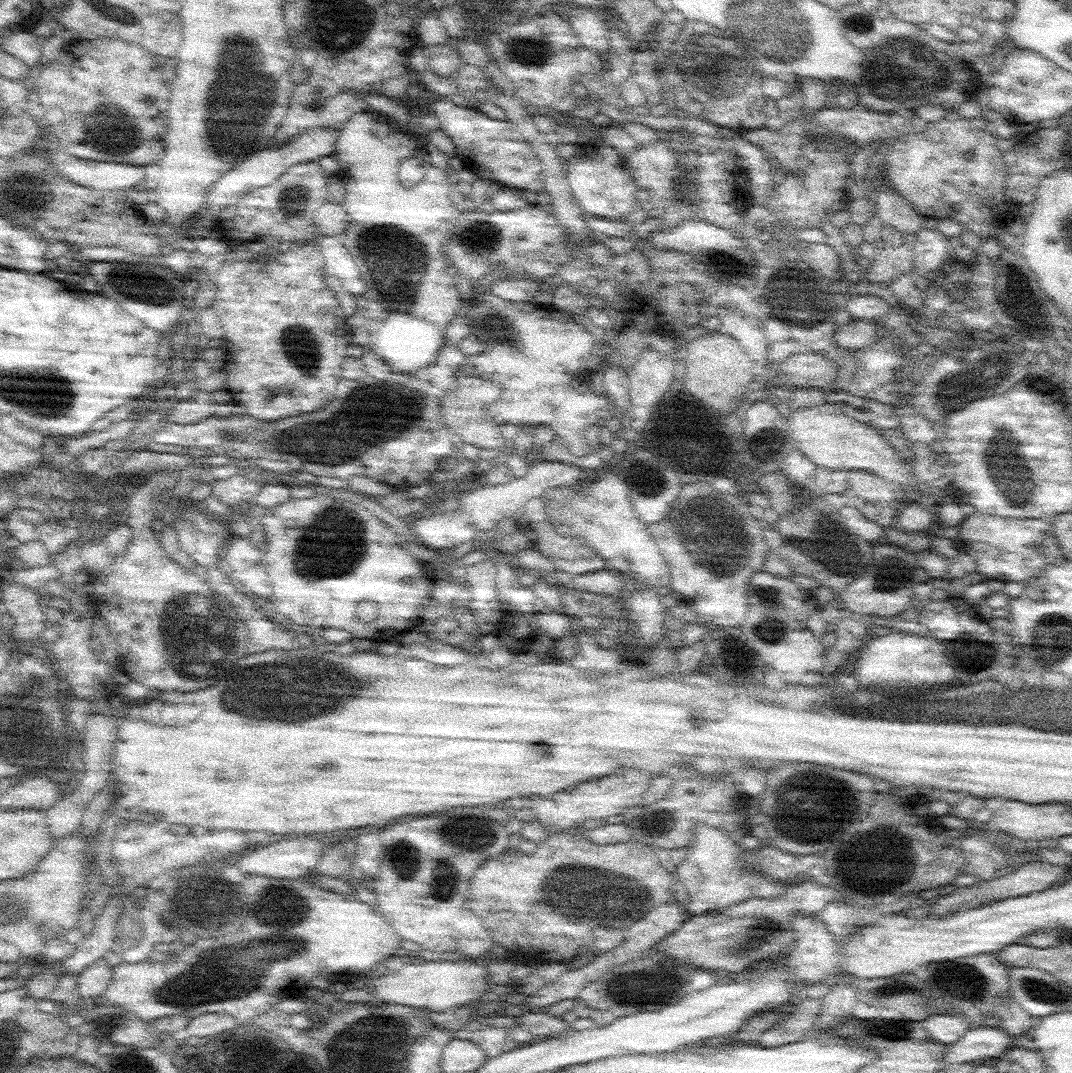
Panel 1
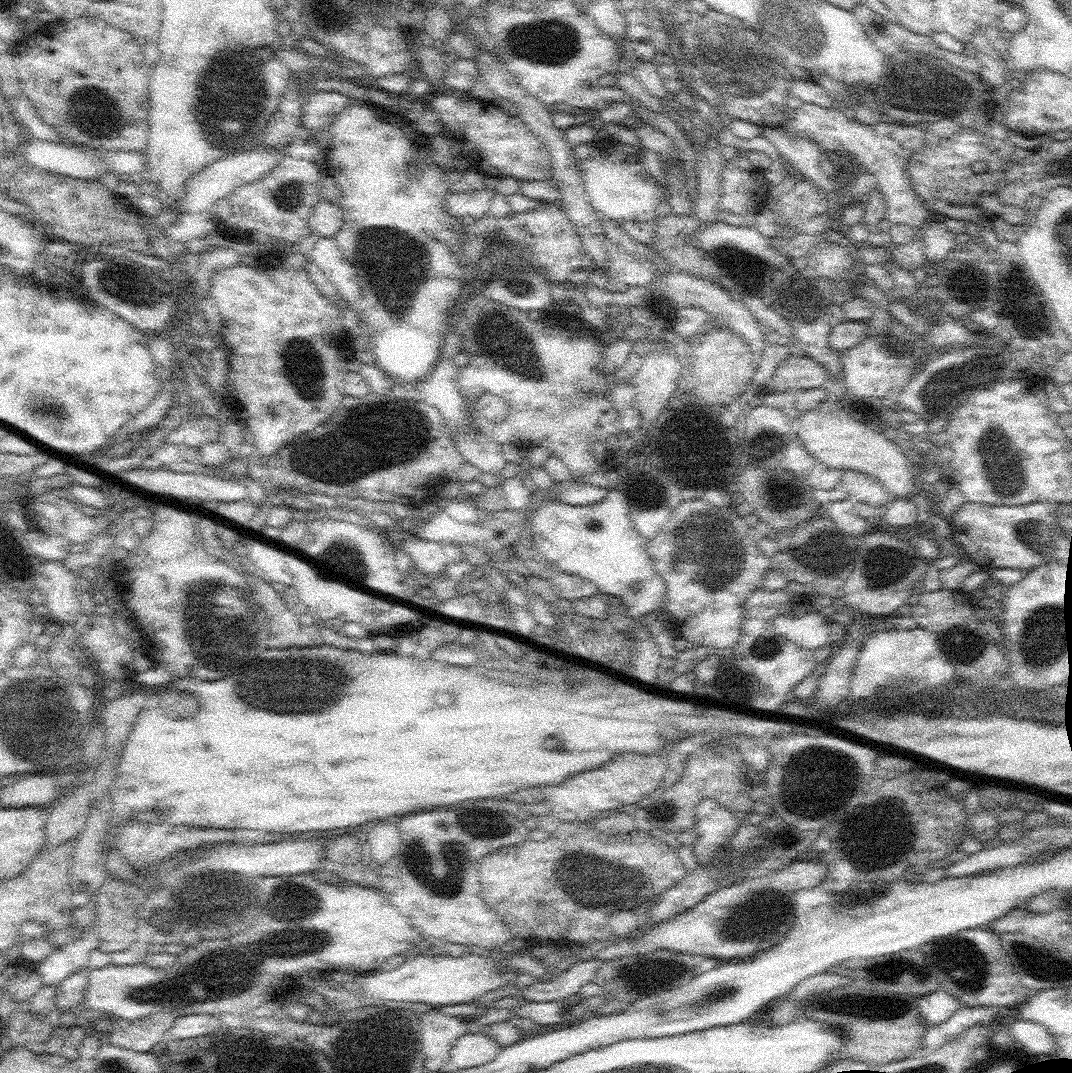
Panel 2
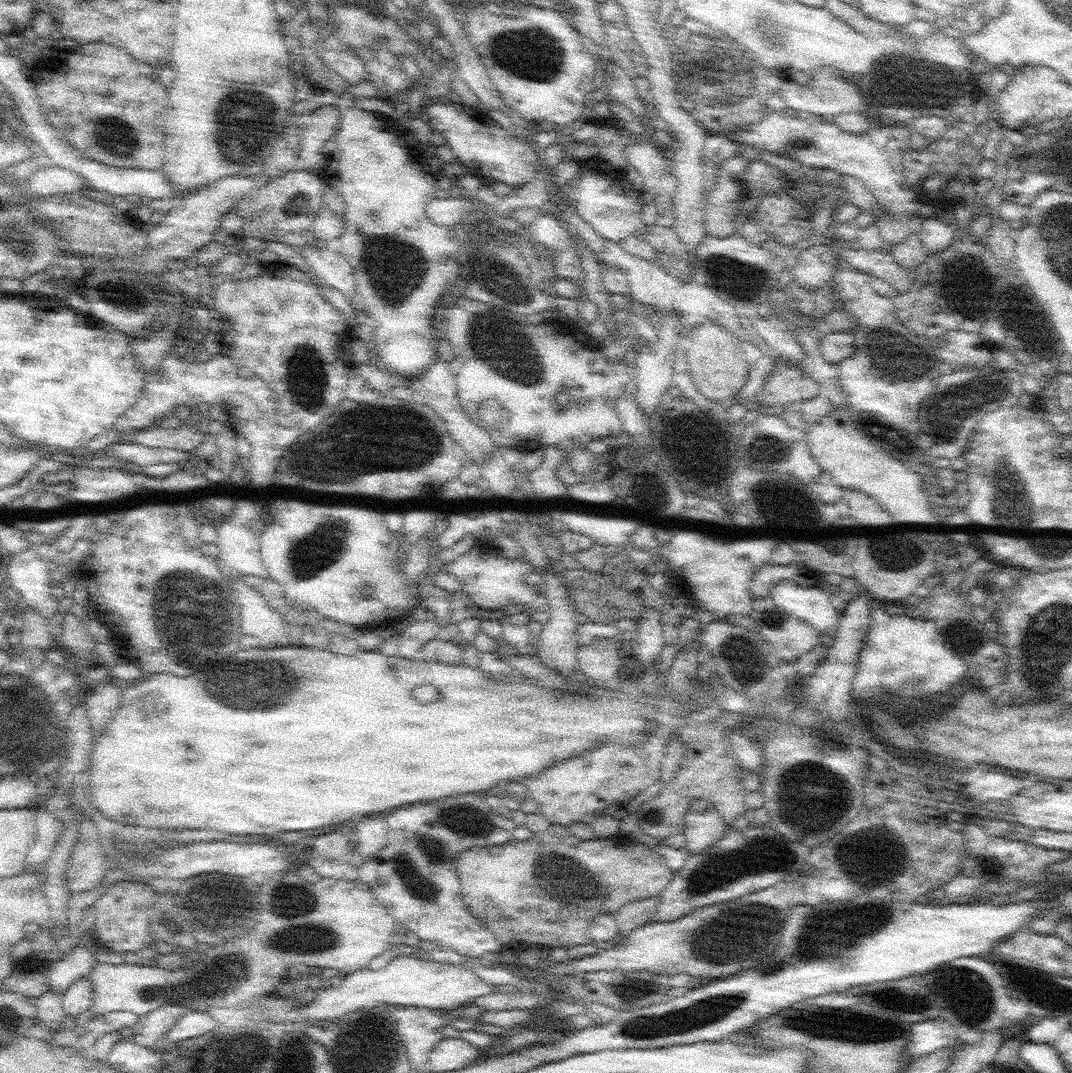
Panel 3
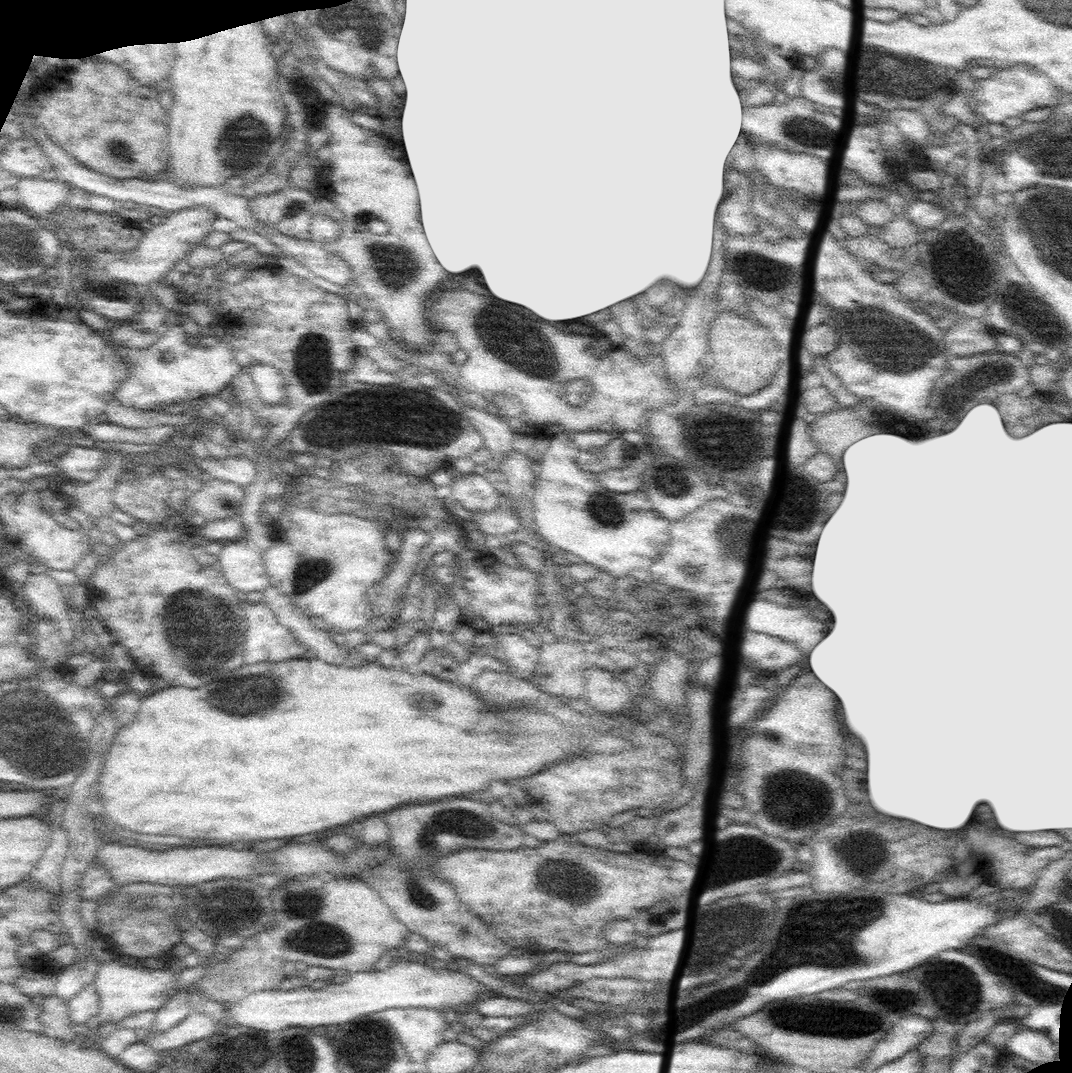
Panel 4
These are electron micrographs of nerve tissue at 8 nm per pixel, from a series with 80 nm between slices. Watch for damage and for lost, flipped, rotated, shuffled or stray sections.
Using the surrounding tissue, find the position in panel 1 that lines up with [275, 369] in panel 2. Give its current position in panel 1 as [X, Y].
[274, 356]

